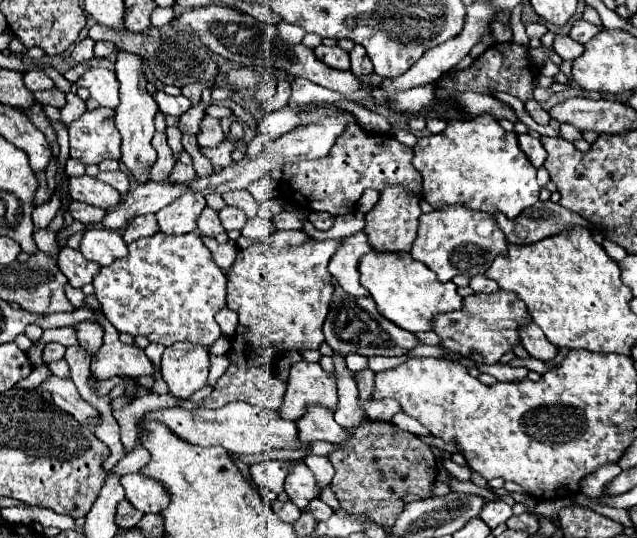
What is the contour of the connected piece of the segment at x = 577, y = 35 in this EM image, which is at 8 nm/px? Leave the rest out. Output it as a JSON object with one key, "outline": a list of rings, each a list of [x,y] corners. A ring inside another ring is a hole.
{"outline":[[[578,19],[578,21],[572,23],[572,29],[570,29],[568,35],[570,35],[572,39],[576,39],[578,43],[588,43],[588,41],[598,33],[598,31],[600,31],[598,27],[586,23],[584,19]]]}

